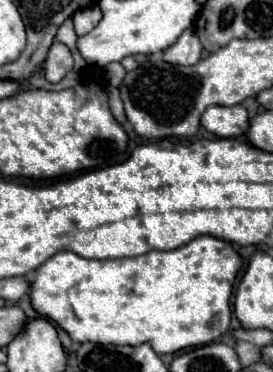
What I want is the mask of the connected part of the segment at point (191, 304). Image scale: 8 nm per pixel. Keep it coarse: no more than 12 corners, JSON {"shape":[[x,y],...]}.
{"shape":[[59,251],[31,303],[79,343],[159,355],[229,329],[243,257]]}

